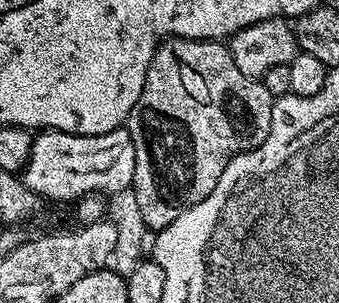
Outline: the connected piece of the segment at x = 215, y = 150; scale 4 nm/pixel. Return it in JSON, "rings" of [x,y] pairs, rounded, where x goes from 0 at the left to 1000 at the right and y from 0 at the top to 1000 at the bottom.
{"rings":[[[534,125],[475,135],[431,234],[413,323],[401,350],[389,350],[378,386],[389,482],[401,482],[389,637],[395,673],[419,710],[419,739],[434,756],[484,756],[519,733],[543,693],[602,667],[602,653],[637,627],[637,601],[649,601],[649,574],[661,574],[678,525],[711,502],[764,488],[791,455],[811,327],[811,317],[791,310],[770,264],[708,244],[664,142]]]}

